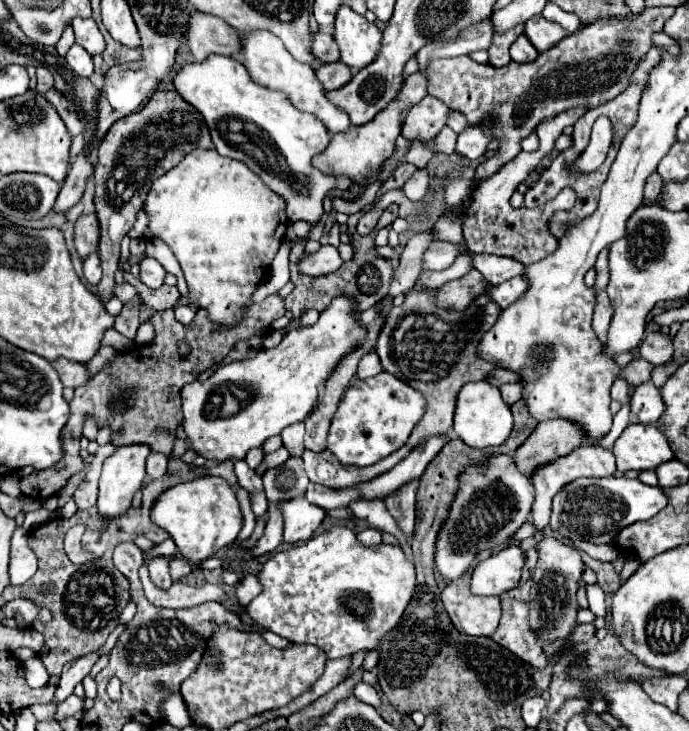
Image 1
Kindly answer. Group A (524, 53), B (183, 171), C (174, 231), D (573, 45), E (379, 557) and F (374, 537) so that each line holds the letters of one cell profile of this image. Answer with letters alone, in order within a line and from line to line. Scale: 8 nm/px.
A
B C
D
E
F

